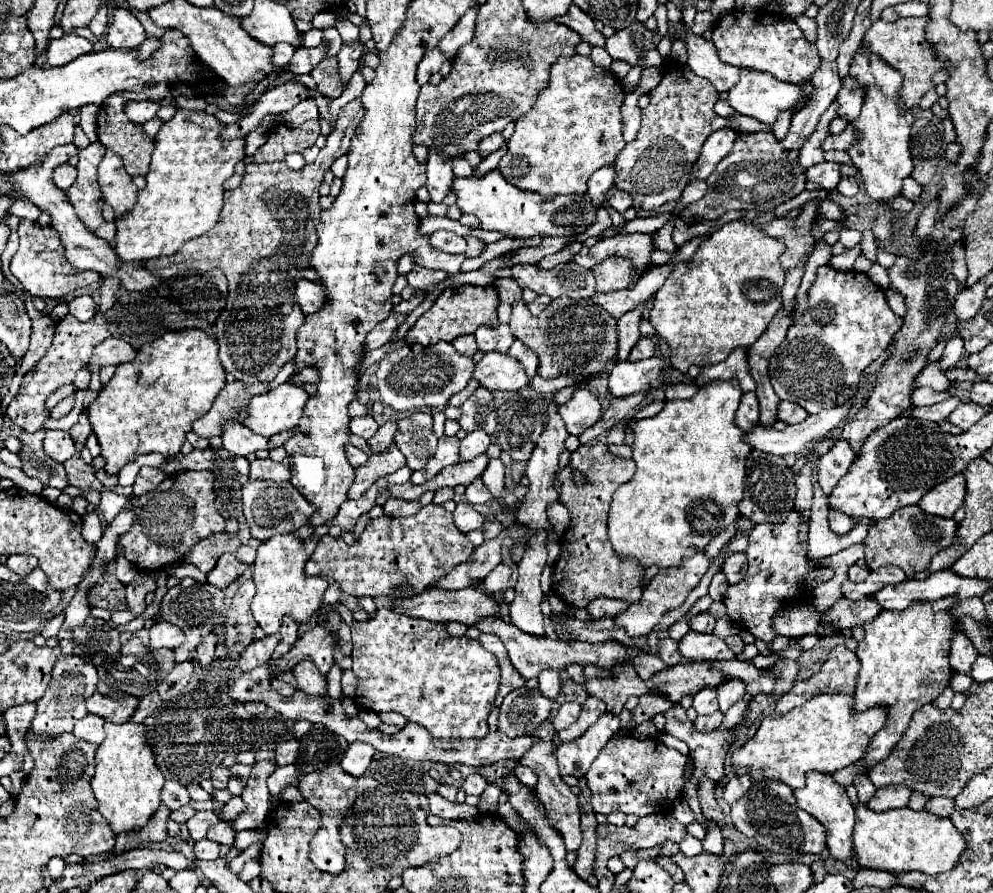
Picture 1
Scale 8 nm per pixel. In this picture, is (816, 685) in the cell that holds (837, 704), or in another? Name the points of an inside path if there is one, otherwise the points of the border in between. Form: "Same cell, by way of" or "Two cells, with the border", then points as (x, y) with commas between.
Two cells, with the border (776, 712), (787, 713), (790, 709), (804, 705), (806, 701), (818, 695), (853, 694)

